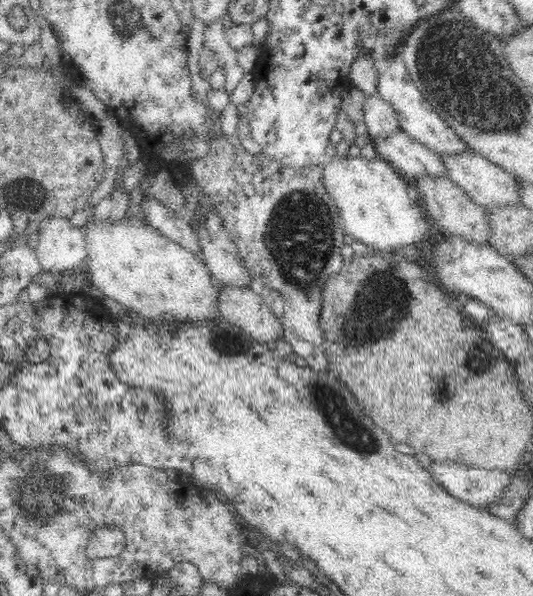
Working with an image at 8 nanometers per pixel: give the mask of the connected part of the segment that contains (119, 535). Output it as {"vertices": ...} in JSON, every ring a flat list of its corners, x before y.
{"vertices":[[104,525,92,534,85,554,92,561,119,557,124,551,124,544,126,544,126,538,120,528]]}

